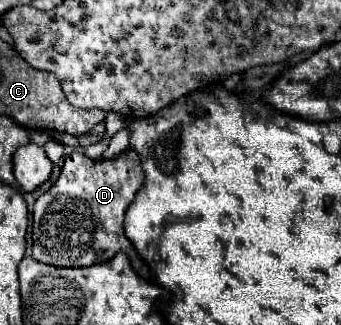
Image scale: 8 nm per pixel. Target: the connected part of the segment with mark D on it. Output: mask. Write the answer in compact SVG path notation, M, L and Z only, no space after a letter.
M135 150L123 152L113 160L91 160L81 152L65 158L59 180L37 198L33 208L33 258L59 266L83 268L111 260L117 252L131 256L137 276L151 280L151 270L139 258L131 242L123 234L123 218L127 206L143 186L143 168Z

